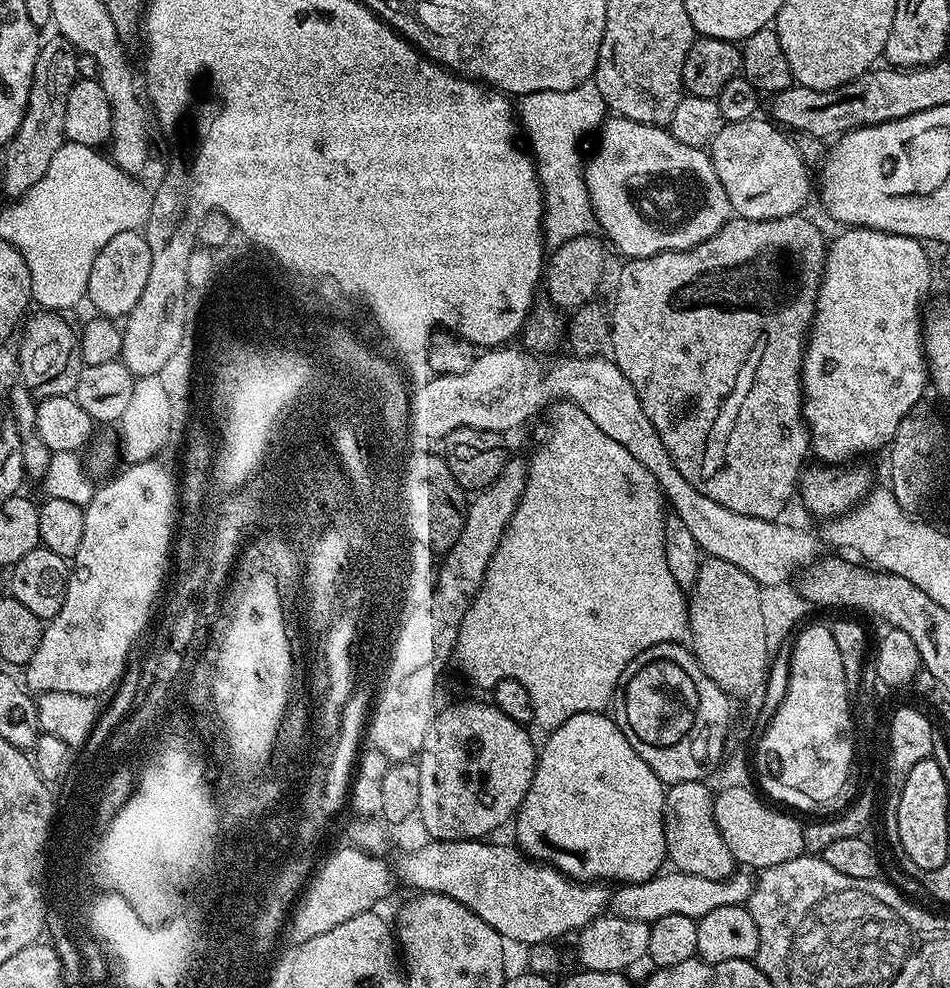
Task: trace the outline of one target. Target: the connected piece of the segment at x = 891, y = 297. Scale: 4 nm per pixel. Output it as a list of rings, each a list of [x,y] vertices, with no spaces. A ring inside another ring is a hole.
[[[851,226],[845,227],[843,229],[844,232],[840,237],[837,238],[836,241],[829,243],[827,245],[826,251],[824,253],[824,276],[820,279],[820,289],[818,290],[818,296],[816,298],[816,313],[812,318],[811,325],[808,330],[808,335],[806,337],[806,343],[804,345],[804,364],[800,368],[800,391],[802,393],[802,399],[804,402],[804,422],[808,426],[808,438],[810,441],[810,452],[813,457],[817,461],[823,462],[828,466],[840,466],[845,462],[852,462],[855,456],[860,456],[863,452],[872,452],[875,448],[882,449],[885,446],[888,446],[892,439],[895,436],[895,431],[898,430],[899,423],[902,422],[904,418],[906,418],[909,412],[913,411],[917,407],[916,404],[920,400],[920,395],[924,392],[924,384],[929,383],[930,377],[928,374],[928,366],[924,359],[924,338],[922,335],[922,307],[920,308],[920,303],[923,302],[924,299],[928,296],[928,291],[932,288],[932,272],[934,276],[934,266],[932,270],[932,264],[928,261],[928,252],[923,243],[919,240],[915,240],[914,238],[910,238],[909,236],[903,236],[902,234],[890,234],[889,232],[883,232],[882,230],[874,230],[873,228],[854,228]]]

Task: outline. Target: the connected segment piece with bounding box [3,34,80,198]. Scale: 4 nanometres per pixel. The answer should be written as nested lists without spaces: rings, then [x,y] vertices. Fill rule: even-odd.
[[[52,34],[52,37],[45,39],[41,43],[38,50],[38,58],[34,62],[34,78],[30,86],[30,98],[26,106],[26,114],[22,114],[22,126],[18,126],[18,130],[14,134],[14,138],[8,141],[4,152],[4,192],[8,198],[25,196],[34,186],[34,182],[38,182],[38,178],[42,178],[42,174],[46,174],[46,170],[50,170],[50,162],[54,158],[54,154],[58,154],[58,150],[66,142],[64,131],[66,130],[66,98],[70,98],[70,90],[76,84],[78,79],[78,58],[80,52],[71,44],[64,36]]]

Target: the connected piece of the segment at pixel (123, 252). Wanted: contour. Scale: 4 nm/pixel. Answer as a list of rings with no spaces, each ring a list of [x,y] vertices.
[[[139,231],[114,234],[94,258],[94,266],[90,266],[87,303],[92,303],[99,315],[127,317],[138,298],[142,298],[142,290],[146,290],[146,278],[150,278],[150,246],[144,243],[143,235]]]

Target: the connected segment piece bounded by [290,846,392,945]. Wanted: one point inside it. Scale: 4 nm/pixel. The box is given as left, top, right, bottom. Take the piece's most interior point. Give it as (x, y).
(352, 881)

